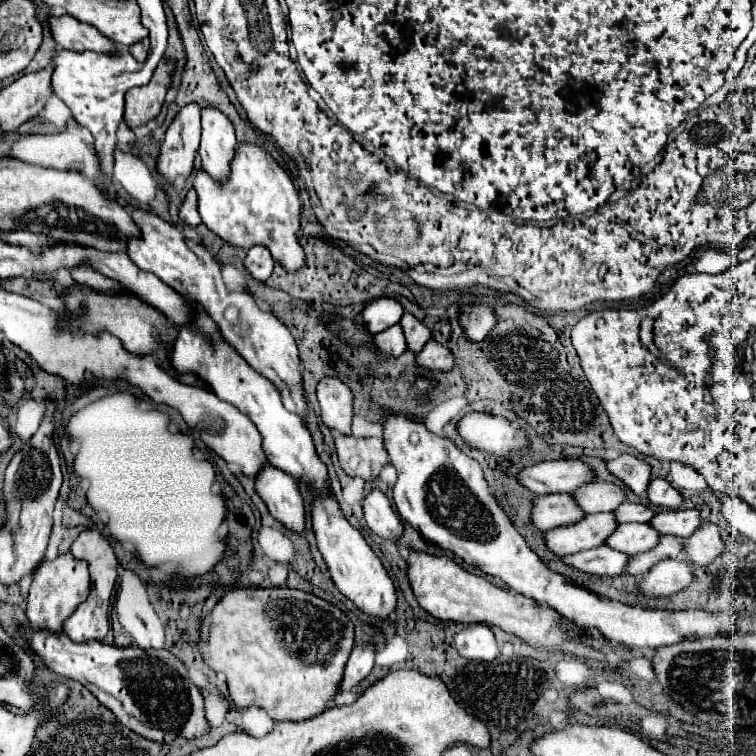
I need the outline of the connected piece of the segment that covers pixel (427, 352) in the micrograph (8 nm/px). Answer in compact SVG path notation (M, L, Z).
M428 341L416 355L416 365L422 369L450 371L454 367L454 355L436 341Z

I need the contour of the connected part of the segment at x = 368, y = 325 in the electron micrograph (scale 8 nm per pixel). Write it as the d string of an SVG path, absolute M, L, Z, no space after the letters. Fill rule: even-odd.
M380 297L380 299L372 301L372 303L368 303L364 307L364 311L360 313L360 317L362 317L364 329L368 333L376 335L376 333L396 325L400 321L402 313L404 313L404 309L402 309L402 305L398 301L394 301L390 297Z

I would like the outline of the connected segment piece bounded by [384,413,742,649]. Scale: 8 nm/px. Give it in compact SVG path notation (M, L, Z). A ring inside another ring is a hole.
M392 413L384 419L384 443L390 455L390 463L398 471L394 503L406 523L420 531L428 541L446 551L452 551L466 565L480 567L486 575L502 579L510 589L534 599L538 605L554 607L554 611L558 611L568 621L580 627L596 627L604 633L604 637L610 637L610 641L646 649L660 649L684 639L716 637L722 633L738 637L738 633L742 633L740 615L730 609L716 613L702 609L642 609L624 605L620 601L602 599L574 585L564 575L550 571L526 545L522 535L514 529L490 493L478 461L462 453L454 441L430 433L418 421L410 421L404 415ZM412 433L418 433L420 437L416 445L410 441Z

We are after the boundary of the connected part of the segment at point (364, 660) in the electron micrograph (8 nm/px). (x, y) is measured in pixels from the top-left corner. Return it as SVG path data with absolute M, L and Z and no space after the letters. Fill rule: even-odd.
M356 645L352 649L352 655L344 667L344 675L340 681L340 693L350 691L356 683L368 677L368 673L374 667L374 649L372 645Z

